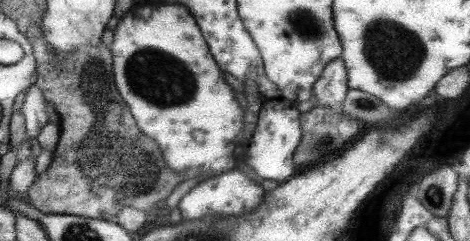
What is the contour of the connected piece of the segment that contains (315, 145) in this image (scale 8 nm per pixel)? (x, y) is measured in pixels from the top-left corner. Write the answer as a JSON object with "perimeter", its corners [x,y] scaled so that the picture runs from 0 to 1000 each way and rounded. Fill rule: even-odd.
{"perimeter":[[[672,440],[660,461],[640,469],[638,523],[643,523],[643,581],[634,618],[626,631],[626,680],[647,697],[674,693],[698,660],[715,656],[732,635],[740,610],[753,598],[757,573],[766,573],[766,523],[757,498],[745,498],[745,481],[711,448]]]}

